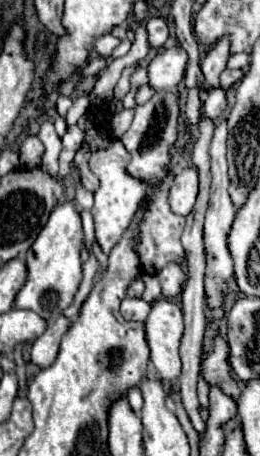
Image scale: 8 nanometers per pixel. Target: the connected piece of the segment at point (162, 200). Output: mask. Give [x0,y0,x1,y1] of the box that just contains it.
[137,173,185,273]

